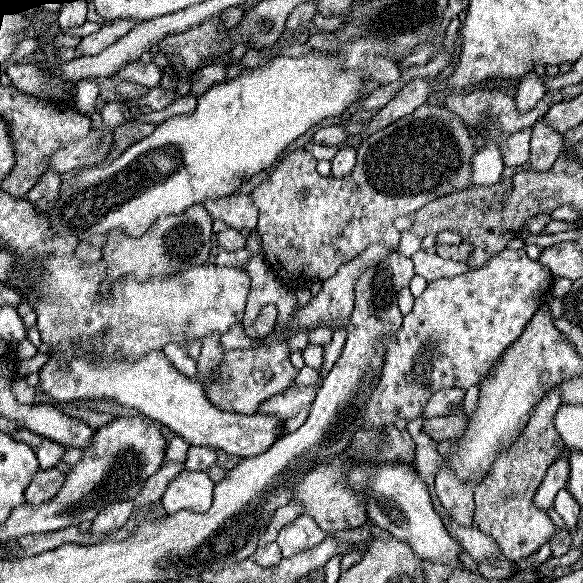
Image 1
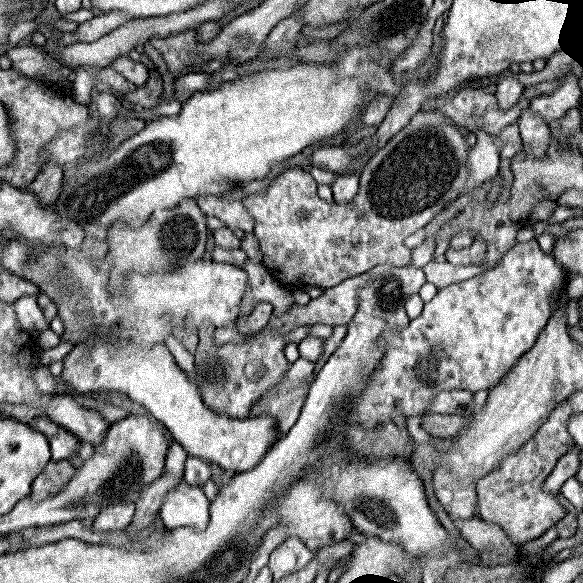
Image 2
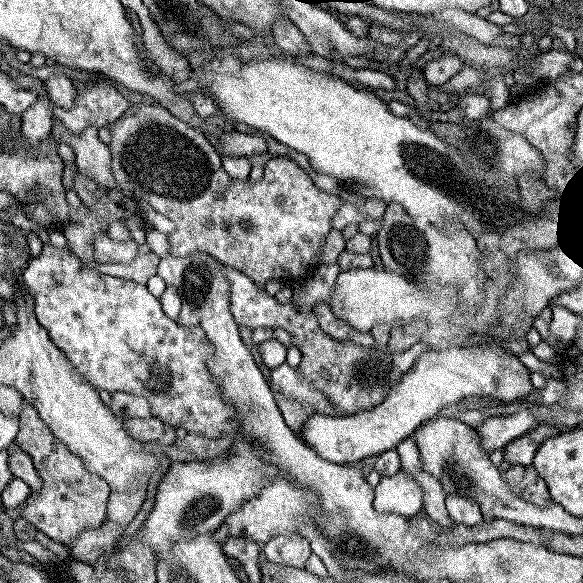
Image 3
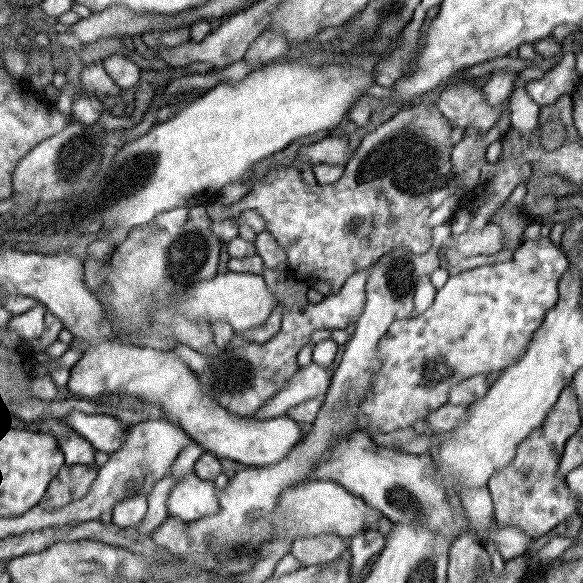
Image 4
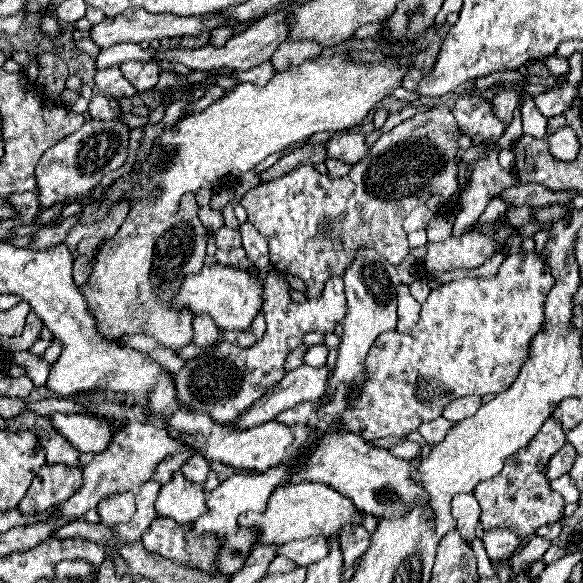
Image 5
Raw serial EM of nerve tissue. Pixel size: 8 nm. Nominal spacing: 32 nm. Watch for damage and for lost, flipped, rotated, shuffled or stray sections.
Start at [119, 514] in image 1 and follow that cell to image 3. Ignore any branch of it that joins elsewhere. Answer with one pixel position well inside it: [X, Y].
[462, 512]

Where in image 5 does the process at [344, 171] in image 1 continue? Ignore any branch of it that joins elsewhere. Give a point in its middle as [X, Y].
[336, 168]

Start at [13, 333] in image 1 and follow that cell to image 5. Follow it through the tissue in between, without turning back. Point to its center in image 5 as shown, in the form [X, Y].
[11, 323]

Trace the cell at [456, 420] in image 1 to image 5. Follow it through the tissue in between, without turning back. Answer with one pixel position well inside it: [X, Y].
[433, 432]

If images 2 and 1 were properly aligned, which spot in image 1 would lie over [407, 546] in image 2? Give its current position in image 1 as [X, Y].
[416, 546]

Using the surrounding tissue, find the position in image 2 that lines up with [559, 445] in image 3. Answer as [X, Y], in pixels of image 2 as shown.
[27, 437]

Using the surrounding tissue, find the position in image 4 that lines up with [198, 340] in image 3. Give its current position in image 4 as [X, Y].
[395, 334]

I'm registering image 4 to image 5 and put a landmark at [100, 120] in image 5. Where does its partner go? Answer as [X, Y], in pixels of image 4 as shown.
[80, 121]

